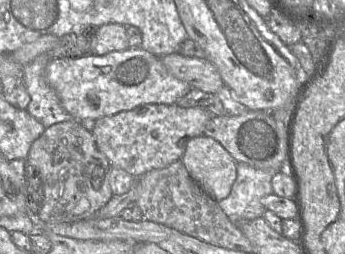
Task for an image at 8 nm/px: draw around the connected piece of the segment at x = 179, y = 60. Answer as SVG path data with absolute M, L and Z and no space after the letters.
M179 53L159 58L170 74L187 82L191 88L214 94L224 86L218 69L207 58L187 57Z

